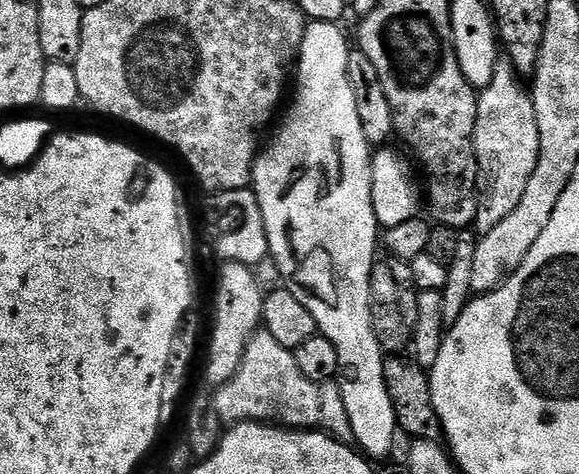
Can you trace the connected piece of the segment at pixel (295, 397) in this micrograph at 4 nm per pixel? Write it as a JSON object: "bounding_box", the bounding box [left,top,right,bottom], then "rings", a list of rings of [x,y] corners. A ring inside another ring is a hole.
{"bounding_box":[212,328,322,430],"rings":[[[262,328],[248,340],[244,360],[240,364],[236,376],[232,376],[232,380],[228,380],[222,386],[217,387],[213,391],[212,397],[216,408],[216,416],[220,416],[220,420],[224,424],[264,422],[287,430],[312,430],[321,427],[322,424],[321,391],[322,388],[319,383],[308,380],[308,376],[303,376],[300,372],[293,350],[284,348],[284,344],[279,344],[265,328]]]}

